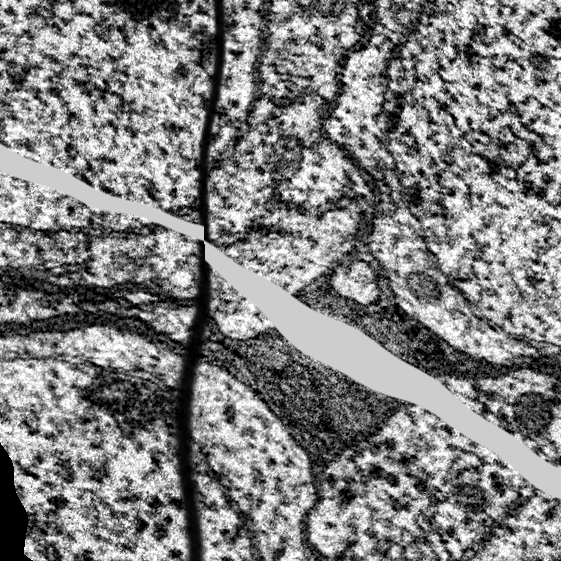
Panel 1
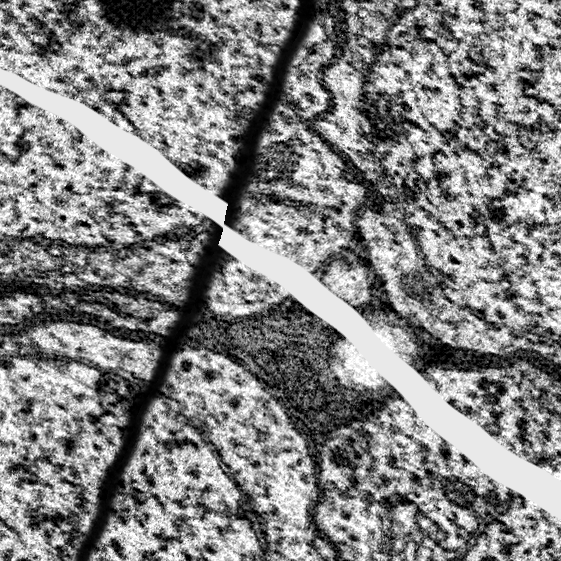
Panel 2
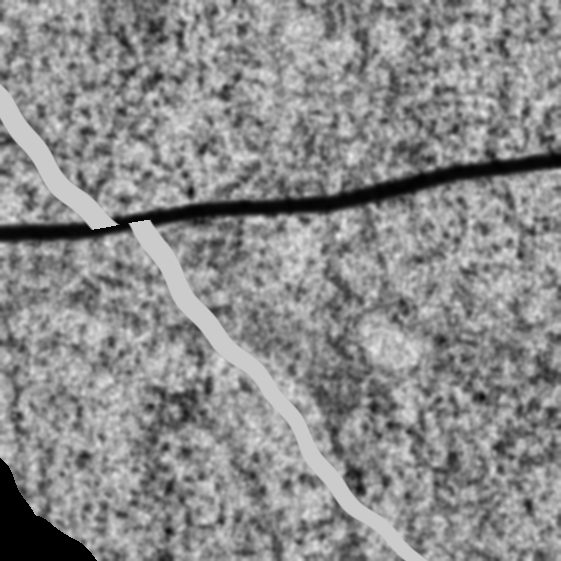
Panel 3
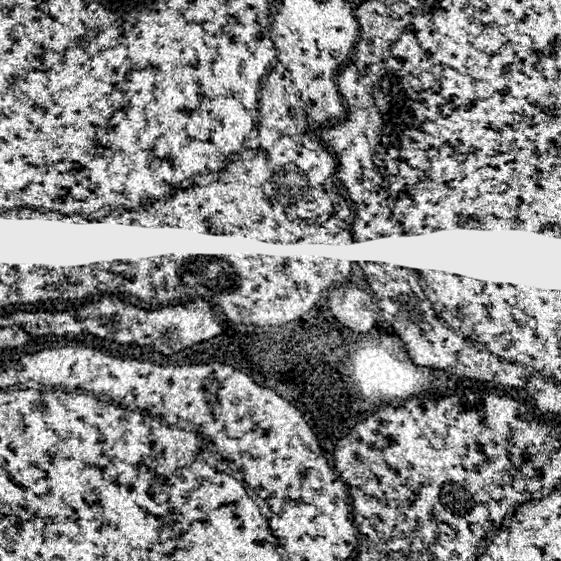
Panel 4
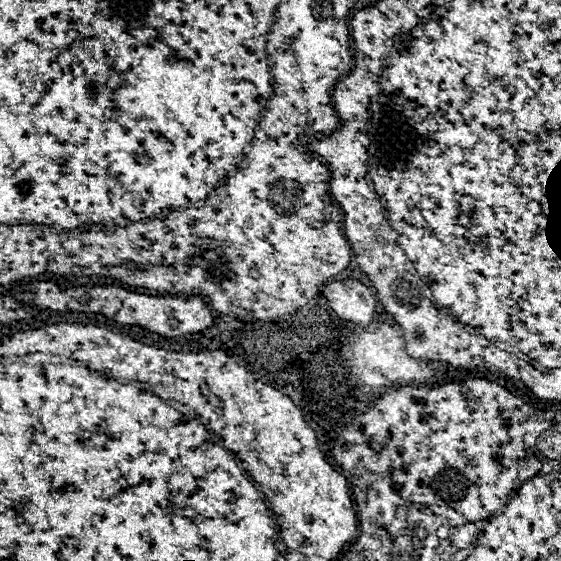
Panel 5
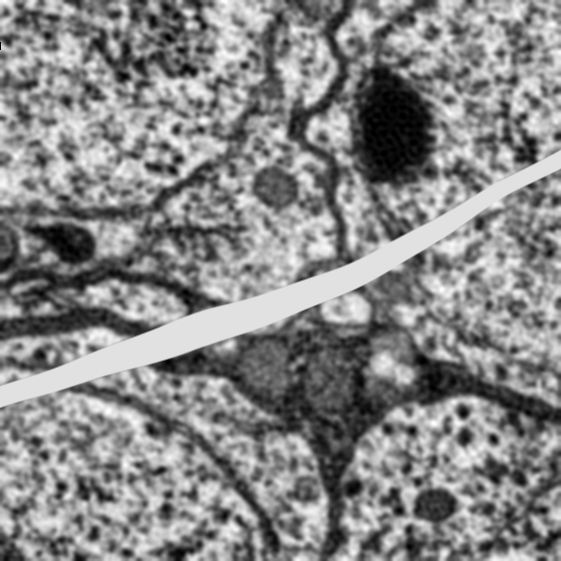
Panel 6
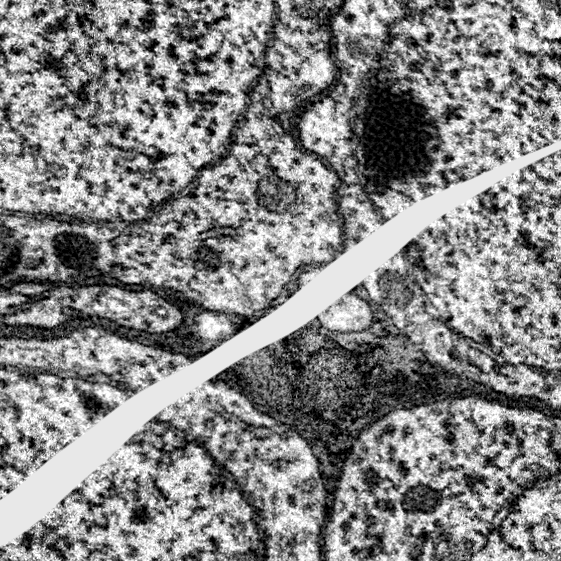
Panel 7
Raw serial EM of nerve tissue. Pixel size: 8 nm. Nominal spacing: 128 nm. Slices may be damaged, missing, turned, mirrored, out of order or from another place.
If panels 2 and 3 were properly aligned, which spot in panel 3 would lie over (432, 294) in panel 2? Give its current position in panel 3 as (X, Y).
(444, 286)

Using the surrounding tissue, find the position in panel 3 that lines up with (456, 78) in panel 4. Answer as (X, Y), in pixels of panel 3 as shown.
(467, 97)

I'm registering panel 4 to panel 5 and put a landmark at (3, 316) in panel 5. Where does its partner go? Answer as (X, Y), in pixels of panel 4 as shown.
(0, 348)

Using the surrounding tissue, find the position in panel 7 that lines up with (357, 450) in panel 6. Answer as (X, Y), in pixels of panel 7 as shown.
(357, 446)

